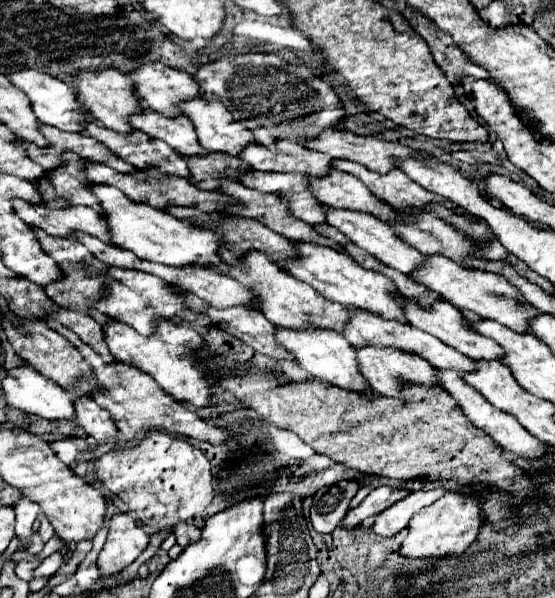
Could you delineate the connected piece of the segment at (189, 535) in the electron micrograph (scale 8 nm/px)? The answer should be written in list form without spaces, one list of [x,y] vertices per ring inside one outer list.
[[[180,522],[174,526],[174,534],[176,534],[176,540],[178,544],[184,548],[192,542],[196,542],[200,538],[200,530],[194,526],[194,524],[186,524],[186,522]]]

